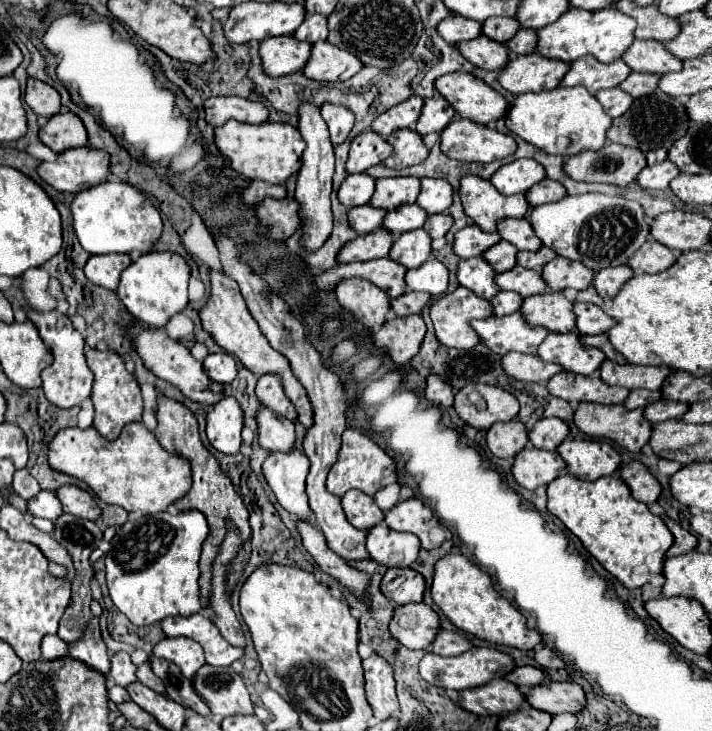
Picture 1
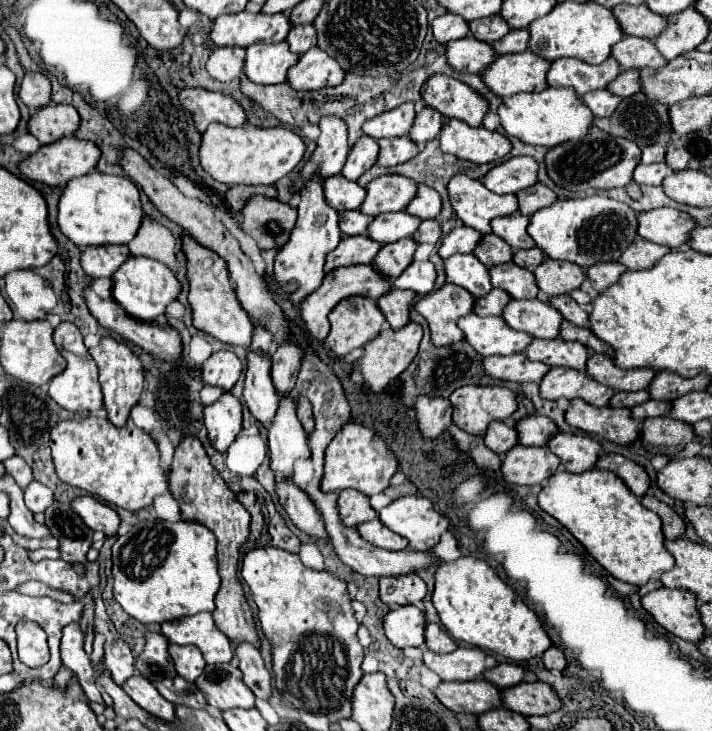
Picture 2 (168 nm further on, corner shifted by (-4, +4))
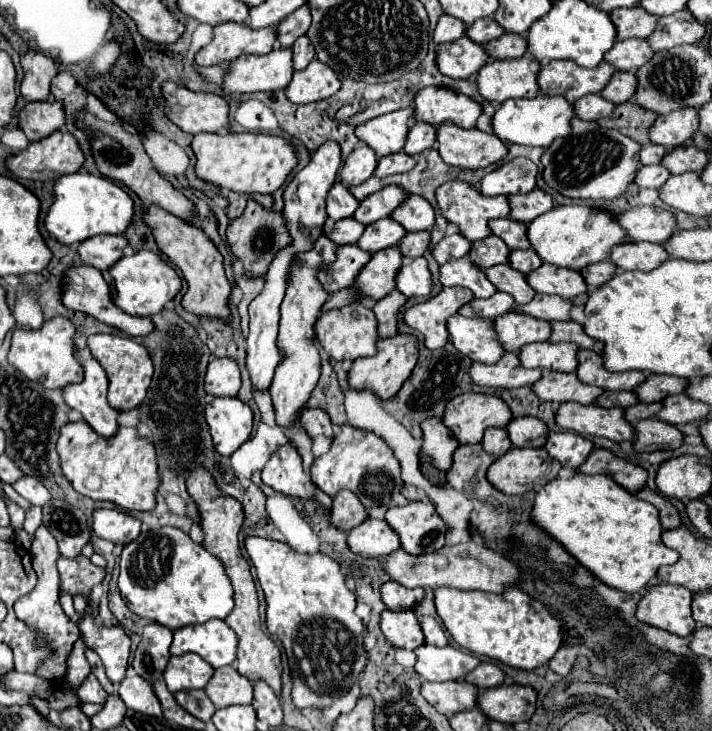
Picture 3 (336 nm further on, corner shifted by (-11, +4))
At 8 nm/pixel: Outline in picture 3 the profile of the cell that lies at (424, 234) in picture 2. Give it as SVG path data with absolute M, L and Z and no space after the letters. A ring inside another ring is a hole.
M415 231L403 237L403 243L399 243L399 249L403 251L403 257L415 259L415 257L421 257L429 249L429 241L431 241L429 231Z

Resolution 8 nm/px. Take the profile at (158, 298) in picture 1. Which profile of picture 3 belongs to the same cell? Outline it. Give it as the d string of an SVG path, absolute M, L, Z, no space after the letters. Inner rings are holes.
M135 251L133 255L119 259L119 263L115 263L115 267L111 267L109 275L113 279L111 281L113 301L125 313L135 315L135 317L151 317L151 315L163 311L165 303L171 301L181 289L181 279L175 273L175 269L151 251Z

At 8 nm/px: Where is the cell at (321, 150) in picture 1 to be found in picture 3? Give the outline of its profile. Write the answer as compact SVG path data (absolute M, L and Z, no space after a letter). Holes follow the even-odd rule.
M325 231L315 239L313 247L309 251L303 251L295 255L295 261L291 265L291 275L287 279L287 289L285 289L285 299L281 303L281 327L279 327L279 347L283 347L285 359L275 371L275 379L271 385L271 397L273 397L273 407L275 407L275 417L279 427L293 427L297 413L305 407L307 399L311 397L311 391L317 385L319 373L321 373L321 359L317 345L313 343L315 331L315 319L321 313L323 303L327 301L329 293L323 289L321 281L317 279L319 271L331 265L337 255L337 243L331 243Z

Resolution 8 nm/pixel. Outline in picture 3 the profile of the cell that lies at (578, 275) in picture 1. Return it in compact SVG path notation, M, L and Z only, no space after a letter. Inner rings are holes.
M543 263L539 269L531 271L527 281L537 293L553 293L565 299L573 299L585 293L585 279L579 271L555 267L551 263Z

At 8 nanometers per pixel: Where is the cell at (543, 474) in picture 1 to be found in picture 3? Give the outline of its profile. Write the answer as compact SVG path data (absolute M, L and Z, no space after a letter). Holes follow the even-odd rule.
M513 447L489 467L487 479L491 481L491 485L495 485L499 491L507 495L523 495L535 487L535 479L539 479L551 467L551 463L553 459L549 457L545 449L515 449Z

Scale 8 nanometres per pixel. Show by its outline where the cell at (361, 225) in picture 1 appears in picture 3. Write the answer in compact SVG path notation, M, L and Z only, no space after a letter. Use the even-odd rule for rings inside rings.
M353 217L335 221L331 229L327 227L327 235L331 235L331 239L337 245L353 245L353 243L357 243L359 237L363 235L363 231L365 231L365 225L355 221Z

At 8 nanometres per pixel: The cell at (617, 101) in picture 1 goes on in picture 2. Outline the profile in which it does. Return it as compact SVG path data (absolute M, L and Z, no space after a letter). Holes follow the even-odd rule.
M596 89L592 93L586 93L580 97L580 101L586 103L586 107L590 107L590 111L594 113L594 117L608 117L616 111L620 99L616 95L612 95L606 89Z

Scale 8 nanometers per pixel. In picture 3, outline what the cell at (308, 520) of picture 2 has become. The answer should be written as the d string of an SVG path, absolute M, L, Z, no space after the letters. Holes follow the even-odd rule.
M279 447L275 455L271 455L267 467L261 471L261 479L265 485L273 487L279 493L299 497L299 499L315 499L317 485L301 467L301 457L295 447Z

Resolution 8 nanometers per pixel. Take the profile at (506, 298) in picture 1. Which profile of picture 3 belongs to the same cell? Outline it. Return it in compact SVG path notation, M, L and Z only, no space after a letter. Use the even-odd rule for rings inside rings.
M497 291L495 295L491 295L487 299L473 299L471 303L463 305L459 309L459 313L465 315L465 317L487 317L487 319L495 319L495 317L507 313L513 305L515 303L513 303L511 295Z

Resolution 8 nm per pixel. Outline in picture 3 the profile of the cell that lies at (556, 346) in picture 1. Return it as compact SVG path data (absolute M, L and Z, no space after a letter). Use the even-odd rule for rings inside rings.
M529 343L527 347L521 347L519 359L523 367L541 367L569 373L579 365L577 351L579 347L575 347L575 343Z

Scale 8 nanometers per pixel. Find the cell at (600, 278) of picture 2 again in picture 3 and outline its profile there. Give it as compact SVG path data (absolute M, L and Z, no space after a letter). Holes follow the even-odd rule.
M601 261L601 263L593 263L593 265L583 267L581 275L589 285L601 287L615 275L615 271L617 271L617 267L613 261Z

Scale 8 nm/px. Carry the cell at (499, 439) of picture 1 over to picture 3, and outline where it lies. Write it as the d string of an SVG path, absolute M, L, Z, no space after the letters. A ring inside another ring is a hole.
M491 427L485 431L483 437L483 447L493 455L493 457L501 457L503 453L507 453L511 449L511 439L509 433L501 427Z

